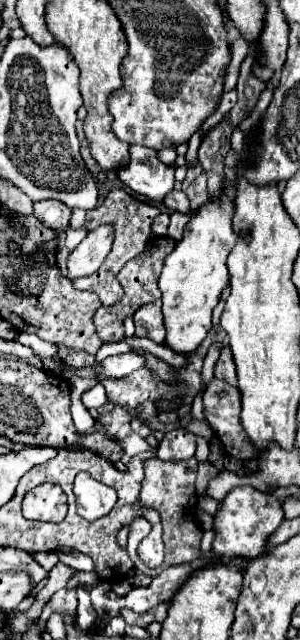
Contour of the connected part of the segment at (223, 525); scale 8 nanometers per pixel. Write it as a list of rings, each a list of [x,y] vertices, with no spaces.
[[[254,487],[232,489],[220,503],[220,509],[214,517],[216,539],[212,543],[212,553],[214,557],[242,557],[252,561],[266,551],[268,537],[280,527],[282,521],[284,521],[282,503],[274,495],[260,493]]]

